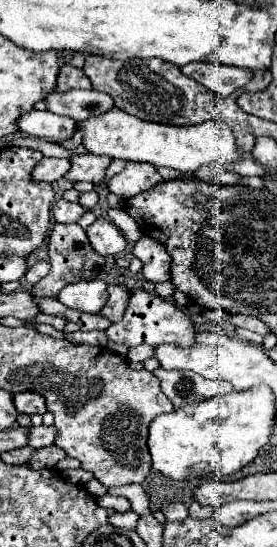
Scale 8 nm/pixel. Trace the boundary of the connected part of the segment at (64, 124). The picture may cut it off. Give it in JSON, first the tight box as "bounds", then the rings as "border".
{"bounds":[17,110,77,142],"border":[[[31,110],[17,120],[19,132],[23,132],[25,136],[43,138],[43,140],[49,140],[49,142],[71,138],[73,132],[75,132],[75,124],[77,122],[73,122],[73,118],[49,114],[47,110],[45,112]]]}

